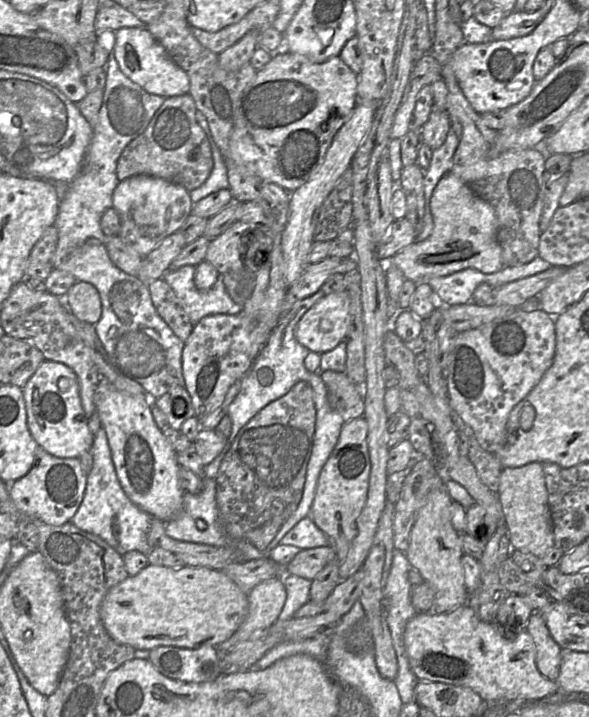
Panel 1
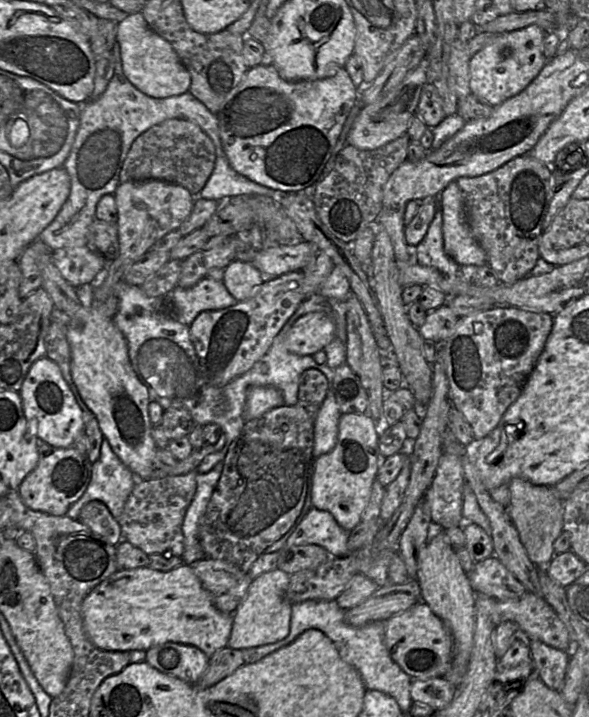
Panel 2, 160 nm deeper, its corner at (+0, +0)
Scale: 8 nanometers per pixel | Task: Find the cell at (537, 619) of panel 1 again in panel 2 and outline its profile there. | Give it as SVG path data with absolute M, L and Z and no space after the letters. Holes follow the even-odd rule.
M529 639L528 646L535 674L549 688L560 691L568 665L568 653L536 639Z

